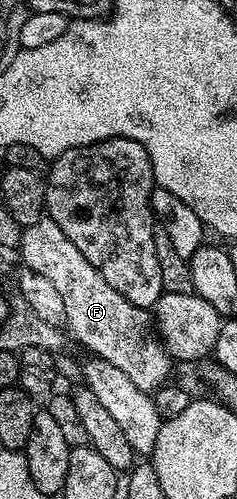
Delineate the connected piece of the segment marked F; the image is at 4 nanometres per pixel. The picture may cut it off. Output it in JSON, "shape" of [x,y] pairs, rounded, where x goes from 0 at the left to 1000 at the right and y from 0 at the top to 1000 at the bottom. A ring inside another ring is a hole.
{"shape":[[[190,431],[160,447],[114,453],[89,465],[76,509],[101,525],[97,537],[160,543],[228,567],[228,577],[262,589],[278,607],[287,633],[283,657],[359,691],[384,713],[426,715],[447,727],[481,727],[481,735],[515,735],[565,776],[629,792],[654,790],[679,772],[713,762],[709,745],[734,737],[734,725],[675,683],[658,663],[650,635],[629,621],[586,619],[549,607],[278,479],[278,463],[245,455],[215,435]]]}

